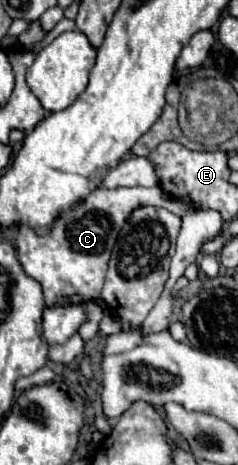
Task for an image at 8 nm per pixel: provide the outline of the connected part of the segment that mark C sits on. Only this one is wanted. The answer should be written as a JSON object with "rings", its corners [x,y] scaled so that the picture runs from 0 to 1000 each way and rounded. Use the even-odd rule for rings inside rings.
{"rings":[[[408,402],[349,441],[273,454],[223,484],[214,501],[189,510],[155,510],[130,492],[88,488],[71,501],[71,557],[105,591],[139,596],[181,617],[189,660],[239,656],[307,656],[307,652],[366,652],[424,639],[424,622],[441,609],[450,566],[466,553],[466,535],[492,518],[500,492],[517,488],[542,458],[592,441],[685,445],[752,467],[828,454],[836,445],[811,432],[761,432],[693,424],[676,402],[492,402],[441,406]]]}

